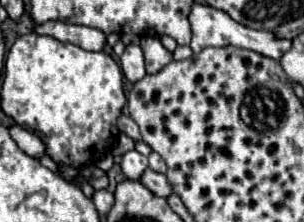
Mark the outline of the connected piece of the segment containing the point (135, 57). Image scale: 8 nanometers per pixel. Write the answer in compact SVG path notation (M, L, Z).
M139 45L125 47L125 53L121 55L121 69L123 69L123 75L131 83L137 83L139 79L143 79L147 75L145 65L143 65L143 51Z

